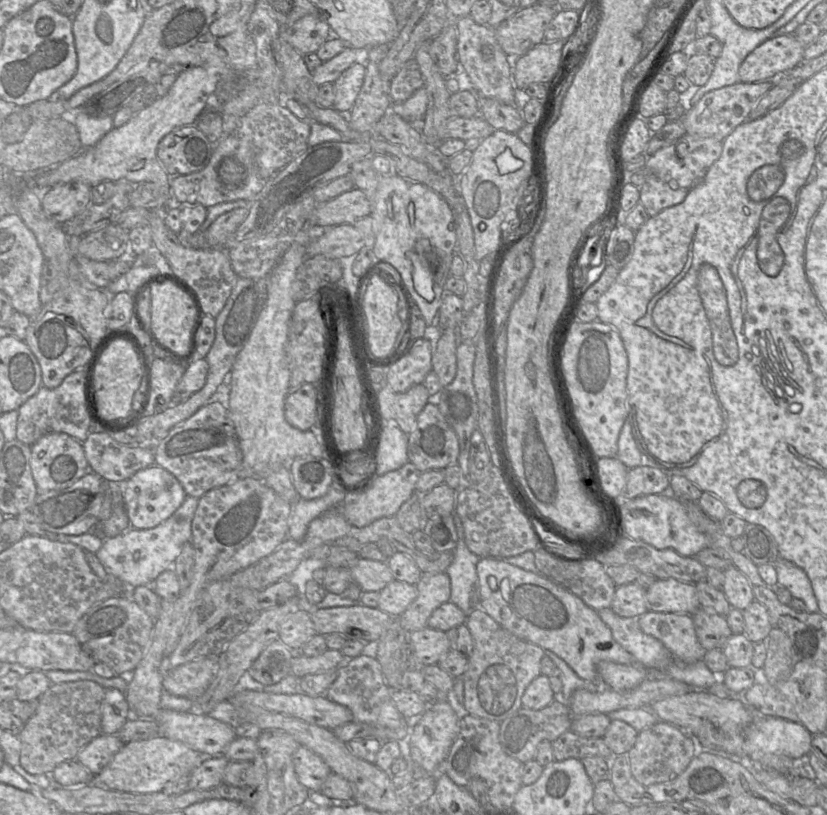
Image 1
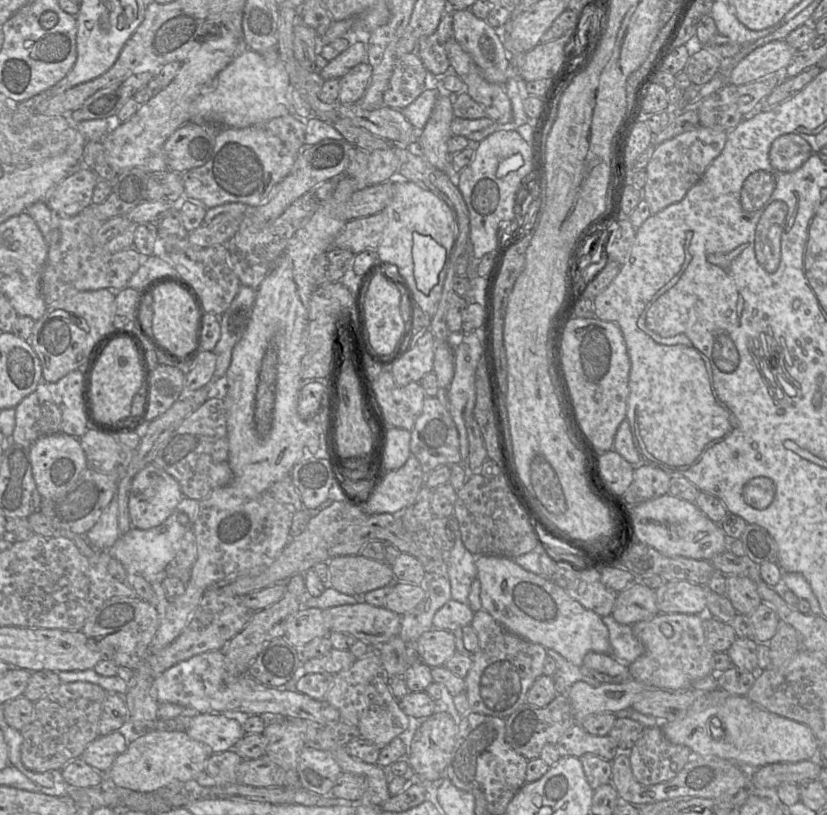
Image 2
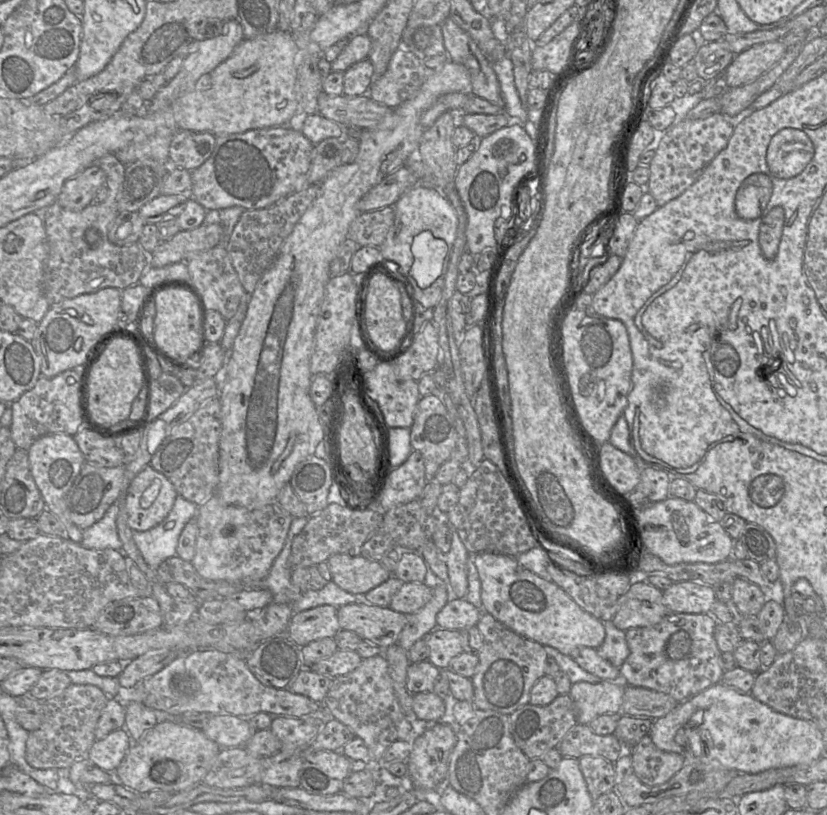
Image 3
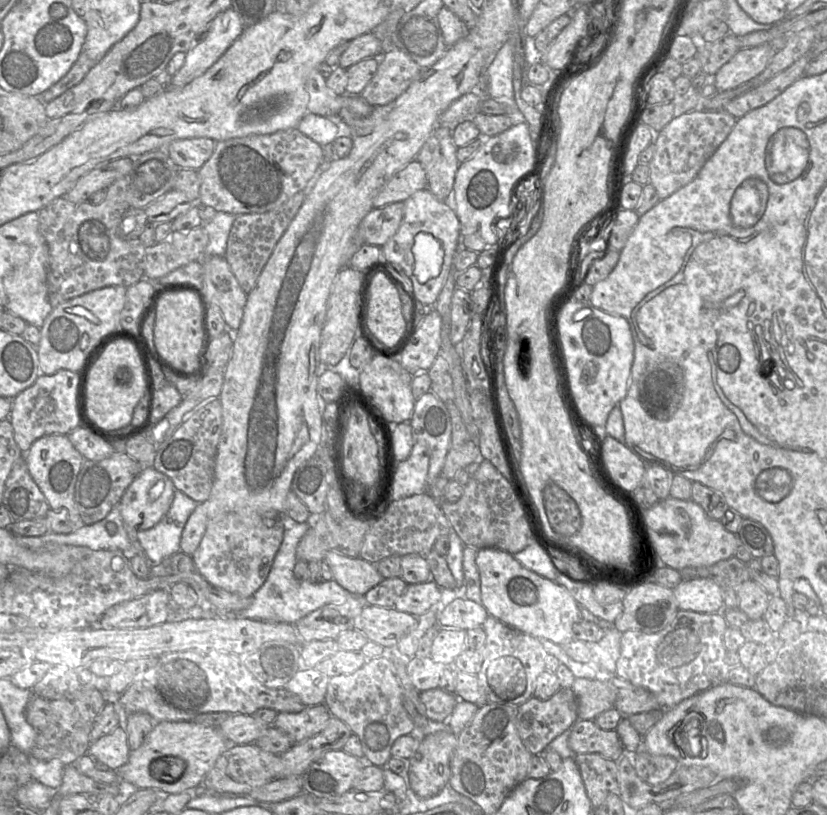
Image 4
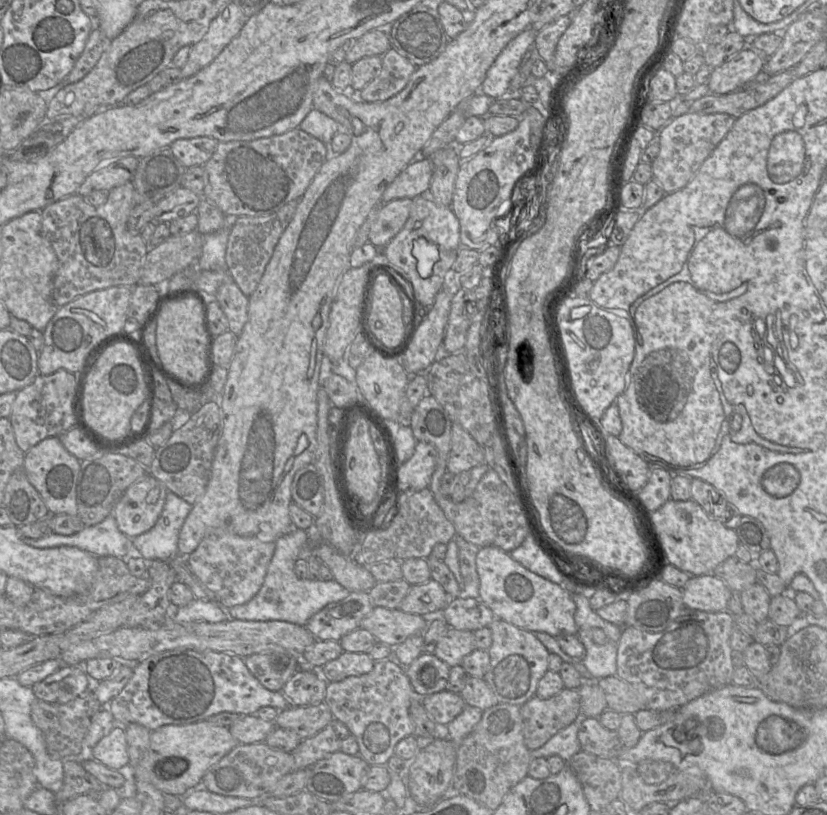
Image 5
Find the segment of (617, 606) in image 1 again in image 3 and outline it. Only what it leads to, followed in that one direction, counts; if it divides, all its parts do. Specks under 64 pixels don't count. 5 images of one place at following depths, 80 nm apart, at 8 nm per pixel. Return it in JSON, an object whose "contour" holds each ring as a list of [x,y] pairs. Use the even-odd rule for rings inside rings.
{"contour":[[[635,577],[625,594],[619,597],[619,610],[612,619],[616,628],[626,631],[630,628],[646,627],[658,624],[669,614],[663,604],[663,590],[647,583],[642,577]]]}

